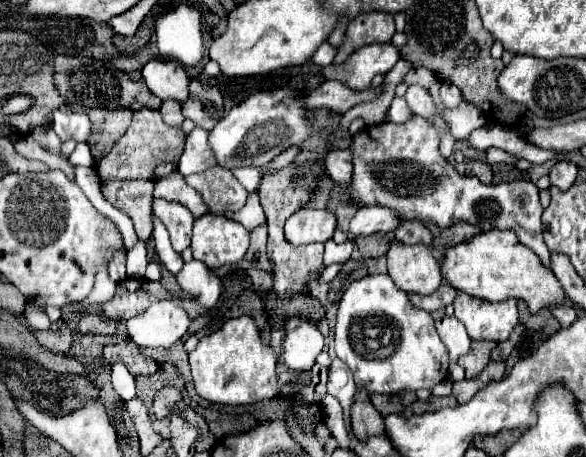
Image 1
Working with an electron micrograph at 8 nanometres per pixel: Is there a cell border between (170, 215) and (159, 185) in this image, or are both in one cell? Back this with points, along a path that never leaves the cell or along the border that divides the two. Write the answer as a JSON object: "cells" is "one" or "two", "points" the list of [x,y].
{"cells":"two","points":[[153,199],[163,198],[169,201],[178,201],[184,203],[185,205],[188,205],[188,208],[193,212],[195,219]]}

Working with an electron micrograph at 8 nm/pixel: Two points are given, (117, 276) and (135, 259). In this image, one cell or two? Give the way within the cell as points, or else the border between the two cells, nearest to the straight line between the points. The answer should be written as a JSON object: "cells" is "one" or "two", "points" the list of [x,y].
{"cells":"two","points":[[127,251],[125,263],[127,277]]}

